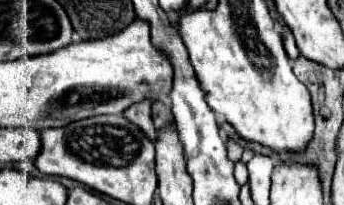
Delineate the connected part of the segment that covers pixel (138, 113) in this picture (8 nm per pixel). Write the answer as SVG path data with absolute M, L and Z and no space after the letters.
M138 102L138 106L130 106L130 110L124 110L122 116L134 122L136 126L140 126L146 132L146 136L152 142L156 142L156 128L150 118L150 102Z

